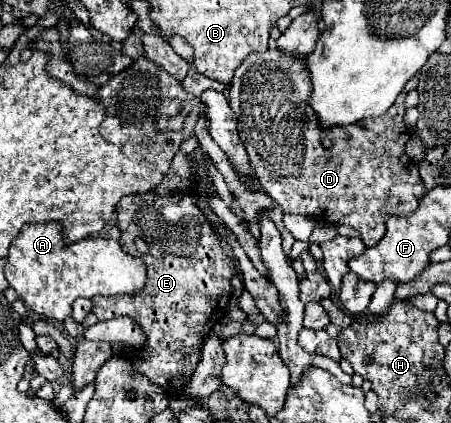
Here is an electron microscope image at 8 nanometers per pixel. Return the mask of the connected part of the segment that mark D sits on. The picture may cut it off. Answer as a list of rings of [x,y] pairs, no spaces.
[[[280,49],[268,53],[252,53],[236,69],[230,83],[228,103],[238,119],[238,133],[248,151],[250,165],[256,171],[262,189],[282,207],[284,213],[310,215],[322,223],[342,223],[360,231],[366,247],[372,247],[386,233],[386,219],[390,215],[410,215],[418,209],[426,187],[418,173],[418,165],[402,163],[404,145],[410,133],[402,121],[406,93],[418,87],[418,77],[406,83],[398,101],[380,117],[368,117],[346,127],[320,129],[318,117],[310,107],[312,85],[308,77],[308,57],[290,57]]]

